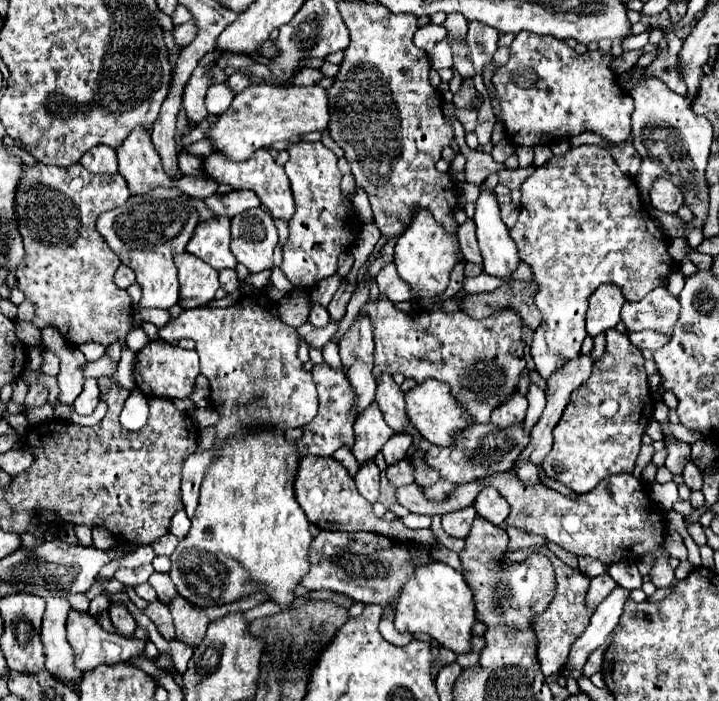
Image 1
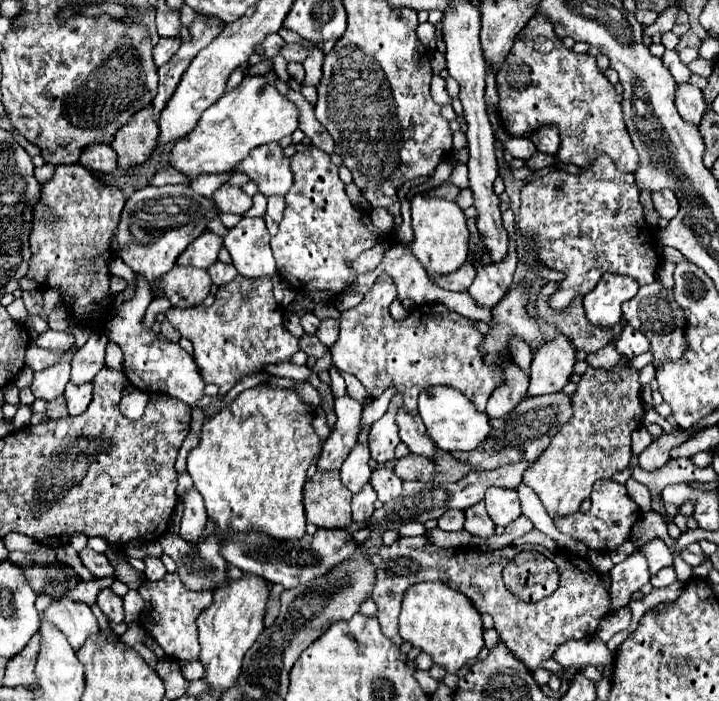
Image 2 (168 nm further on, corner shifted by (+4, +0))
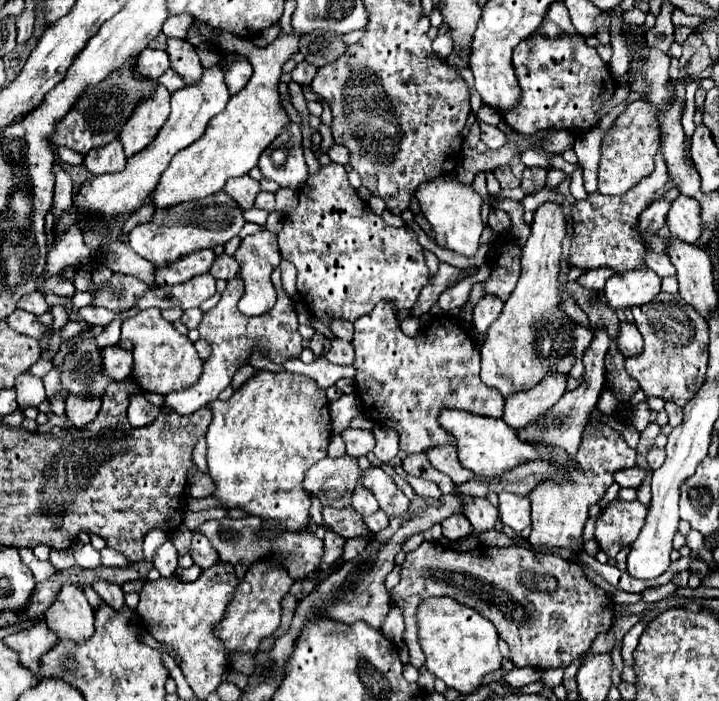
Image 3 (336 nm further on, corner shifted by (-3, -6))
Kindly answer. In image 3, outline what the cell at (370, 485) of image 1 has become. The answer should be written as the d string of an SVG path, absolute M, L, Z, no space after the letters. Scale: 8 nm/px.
M356 536L352 540L346 540L344 544L344 560L352 560L354 556L358 556L362 552L362 548L368 544L368 538L366 536Z

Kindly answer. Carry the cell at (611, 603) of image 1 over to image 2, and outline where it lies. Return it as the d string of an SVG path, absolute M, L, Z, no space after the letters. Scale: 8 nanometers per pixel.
M635 550L631 556L627 556L625 562L611 568L611 610L619 610L621 606L627 606L631 594L639 590L643 584L649 582L649 564L647 558Z

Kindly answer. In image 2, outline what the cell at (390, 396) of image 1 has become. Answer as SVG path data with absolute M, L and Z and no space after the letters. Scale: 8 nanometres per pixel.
M399 410L399 414L397 414L397 426L399 426L401 440L407 444L407 448L413 454L419 454L419 456L425 456L425 458L433 460L437 446L427 436L427 430L425 430L423 420L419 416L411 416L405 410Z

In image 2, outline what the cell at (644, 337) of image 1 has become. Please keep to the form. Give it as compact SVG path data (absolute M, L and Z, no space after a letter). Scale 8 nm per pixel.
M631 324L623 326L623 330L621 330L619 340L615 342L615 346L617 346L617 352L621 356L627 356L627 358L639 356L639 354L643 354L643 352L649 350L647 338L639 330L635 330Z

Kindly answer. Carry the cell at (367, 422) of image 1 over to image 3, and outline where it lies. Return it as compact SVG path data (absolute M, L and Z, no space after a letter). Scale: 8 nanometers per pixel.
M360 480L356 484L356 488L352 490L352 506L362 516L368 516L368 514L372 514L372 512L378 510L378 502L376 502L374 494Z

